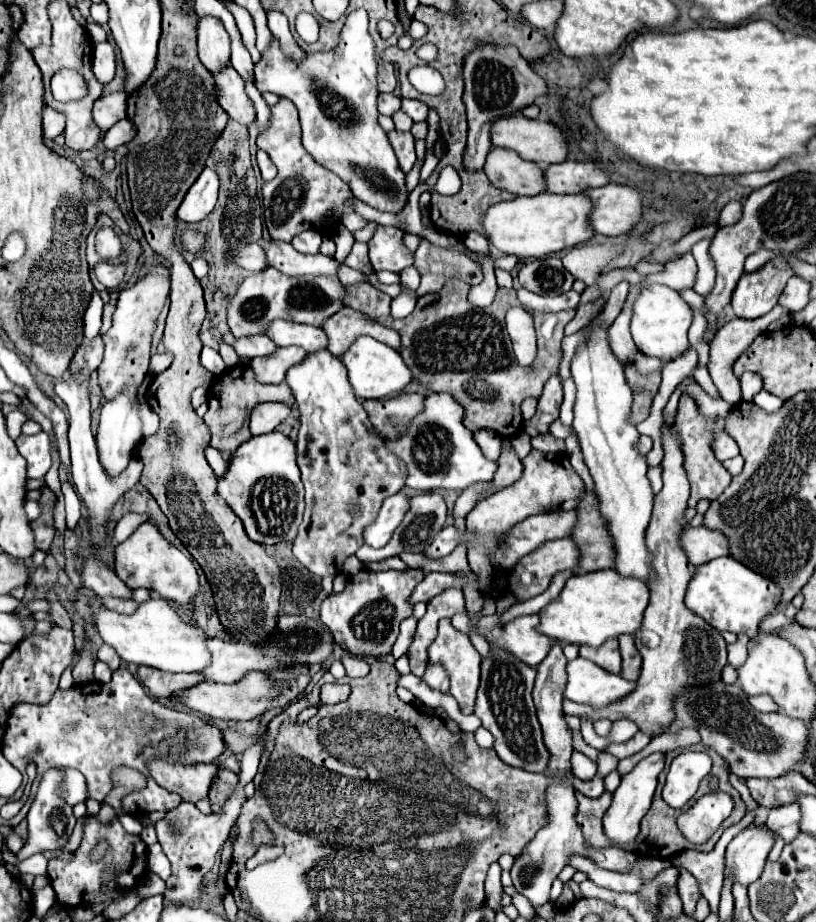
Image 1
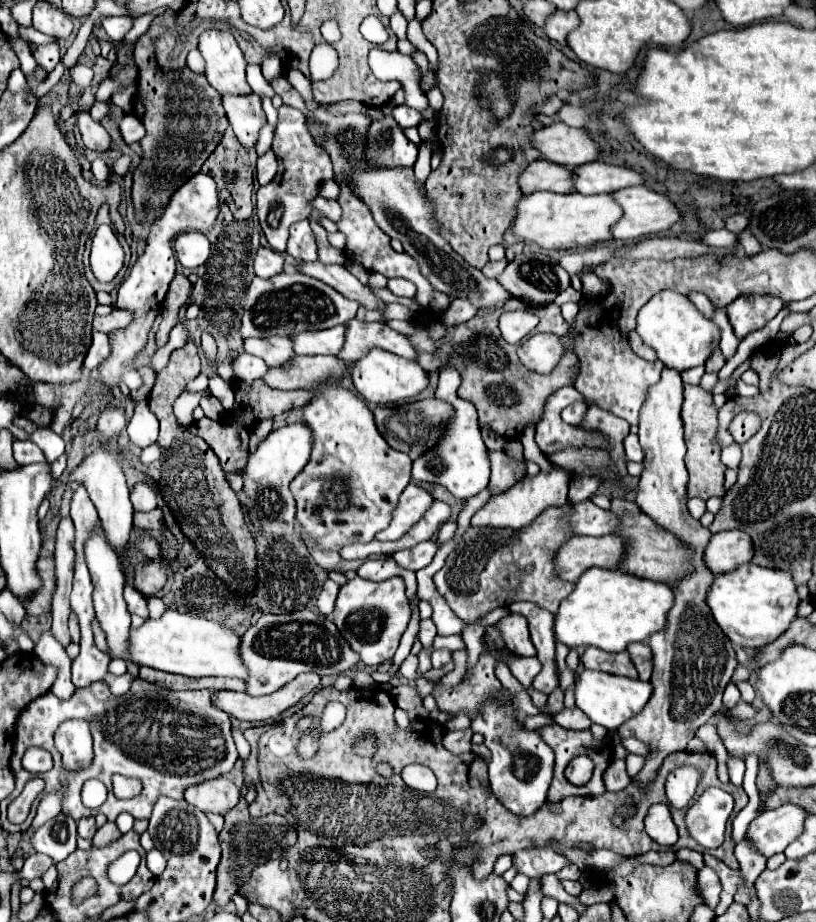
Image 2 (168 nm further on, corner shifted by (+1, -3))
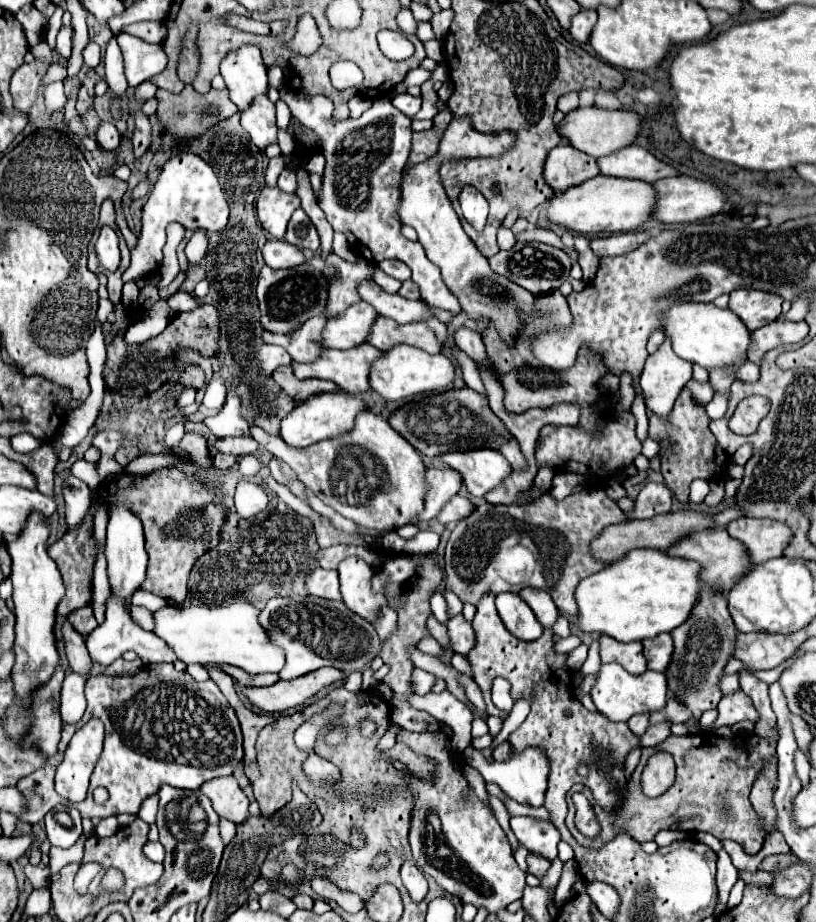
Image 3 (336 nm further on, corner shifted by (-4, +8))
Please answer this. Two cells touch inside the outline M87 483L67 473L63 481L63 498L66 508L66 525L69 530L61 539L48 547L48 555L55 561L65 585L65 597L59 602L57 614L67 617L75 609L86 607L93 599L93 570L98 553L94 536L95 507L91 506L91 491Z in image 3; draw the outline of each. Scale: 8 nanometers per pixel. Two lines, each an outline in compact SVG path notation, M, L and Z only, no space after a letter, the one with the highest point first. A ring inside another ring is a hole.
M67 473L63 481L63 498L66 508L66 525L69 530L81 524L91 506L91 491L87 483Z
M90 507L89 511L81 521L80 525L70 529L61 539L48 547L48 555L55 561L57 568L62 575L65 585L65 597L59 602L57 614L67 617L75 609L86 607L92 603L93 599L93 570L98 553L98 542L94 536L95 507Z

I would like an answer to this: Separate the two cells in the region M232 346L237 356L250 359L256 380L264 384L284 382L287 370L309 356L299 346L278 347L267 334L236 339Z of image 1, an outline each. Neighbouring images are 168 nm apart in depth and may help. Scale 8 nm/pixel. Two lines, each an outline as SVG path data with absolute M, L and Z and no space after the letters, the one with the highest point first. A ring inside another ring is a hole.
M267 334L243 337L236 339L234 342L232 347L237 352L237 356L247 357L250 360L254 359L254 357L271 355L278 348L278 345Z
M299 346L278 347L271 355L254 357L250 367L256 380L264 384L284 382L287 370L309 356L309 352Z

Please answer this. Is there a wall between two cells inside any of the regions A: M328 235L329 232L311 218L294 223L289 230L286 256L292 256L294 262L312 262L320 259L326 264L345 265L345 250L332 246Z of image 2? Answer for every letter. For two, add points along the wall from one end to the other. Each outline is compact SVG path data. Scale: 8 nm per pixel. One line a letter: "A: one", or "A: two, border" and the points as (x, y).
A: two, border (309, 219), (315, 239), (319, 258)

